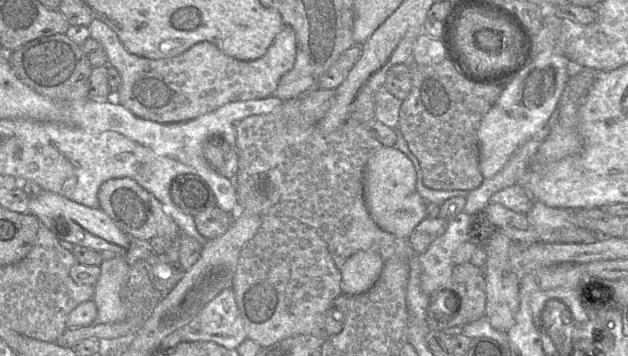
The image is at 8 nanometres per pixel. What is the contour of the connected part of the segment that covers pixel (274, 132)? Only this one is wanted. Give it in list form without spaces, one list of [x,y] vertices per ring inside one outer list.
[[[292,98],[283,101],[283,103],[271,113],[252,115],[240,120],[236,125],[236,139],[236,150],[239,156],[239,161],[238,170],[233,179],[233,182],[235,185],[237,199],[240,202],[242,208],[252,211],[260,215],[261,217],[291,217],[313,228],[327,244],[334,263],[339,270],[343,267],[343,265],[351,255],[360,250],[373,250],[378,252],[382,257],[384,263],[395,254],[396,248],[398,246],[398,240],[400,240],[401,238],[397,238],[393,234],[381,229],[374,222],[369,214],[364,200],[363,191],[366,164],[370,157],[373,156],[383,145],[372,136],[372,134],[363,124],[349,117],[342,124],[342,126],[335,131],[331,133],[323,133],[316,126],[316,124],[308,124],[304,121],[303,115],[300,112],[299,98]]]

